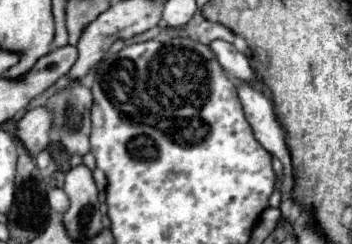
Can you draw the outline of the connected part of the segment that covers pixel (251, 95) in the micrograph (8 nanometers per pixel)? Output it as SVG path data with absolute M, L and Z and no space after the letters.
M236 83L240 103L244 107L246 119L254 129L256 139L262 143L264 149L268 149L276 159L284 165L284 181L282 181L282 193L290 193L294 179L292 179L292 165L290 165L290 153L286 147L286 131L278 123L272 101L258 93L256 89L250 89L250 85Z

